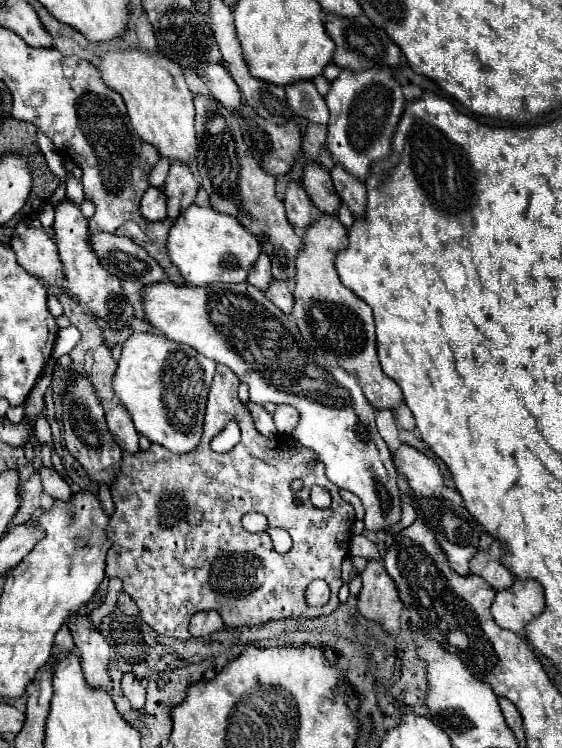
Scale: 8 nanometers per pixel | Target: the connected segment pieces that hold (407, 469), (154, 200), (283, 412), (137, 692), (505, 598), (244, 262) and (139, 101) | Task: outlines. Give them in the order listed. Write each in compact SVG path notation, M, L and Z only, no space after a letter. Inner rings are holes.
M400 444L392 452L392 460L394 460L398 476L404 478L416 494L426 498L440 496L444 482L442 482L440 468L436 466L432 458L428 458L426 454L418 452L416 448L408 444Z
M148 188L140 202L140 212L146 222L160 222L166 218L166 196L158 188Z
M276 406L274 410L274 424L278 428L280 434L290 434L292 426L296 426L296 410L292 410L292 406Z
M124 674L122 678L122 692L130 700L132 710L142 710L146 700L146 690L140 686L140 682L132 674Z
M516 580L508 590L496 594L492 616L500 628L524 634L530 620L544 612L544 588L538 582Z
M192 206L178 216L168 236L168 256L188 282L188 286L204 286L212 282L244 282L246 270L260 256L260 244L236 218L216 212L210 206Z
M142 50L106 52L100 62L100 72L104 82L124 98L130 122L140 138L156 146L162 158L178 160L182 164L192 164L196 160L198 140L192 92L176 62L170 62L162 54L148 54Z

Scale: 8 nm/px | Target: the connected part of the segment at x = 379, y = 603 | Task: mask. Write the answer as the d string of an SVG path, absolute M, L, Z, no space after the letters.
M370 560L360 578L362 590L358 594L358 612L368 620L378 622L384 632L398 634L402 602L384 566L378 560Z

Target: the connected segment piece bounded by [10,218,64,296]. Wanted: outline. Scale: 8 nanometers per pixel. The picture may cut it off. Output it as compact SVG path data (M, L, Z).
M38 218L20 222L12 236L12 250L18 256L18 264L34 278L44 282L50 296L62 292L62 262L58 258L56 242L44 232Z

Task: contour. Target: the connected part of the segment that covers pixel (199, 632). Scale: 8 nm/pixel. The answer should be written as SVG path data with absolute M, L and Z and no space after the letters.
M200 612L200 614L194 614L192 622L190 622L190 634L192 636L210 636L218 630L224 628L224 622L218 614L214 612Z

